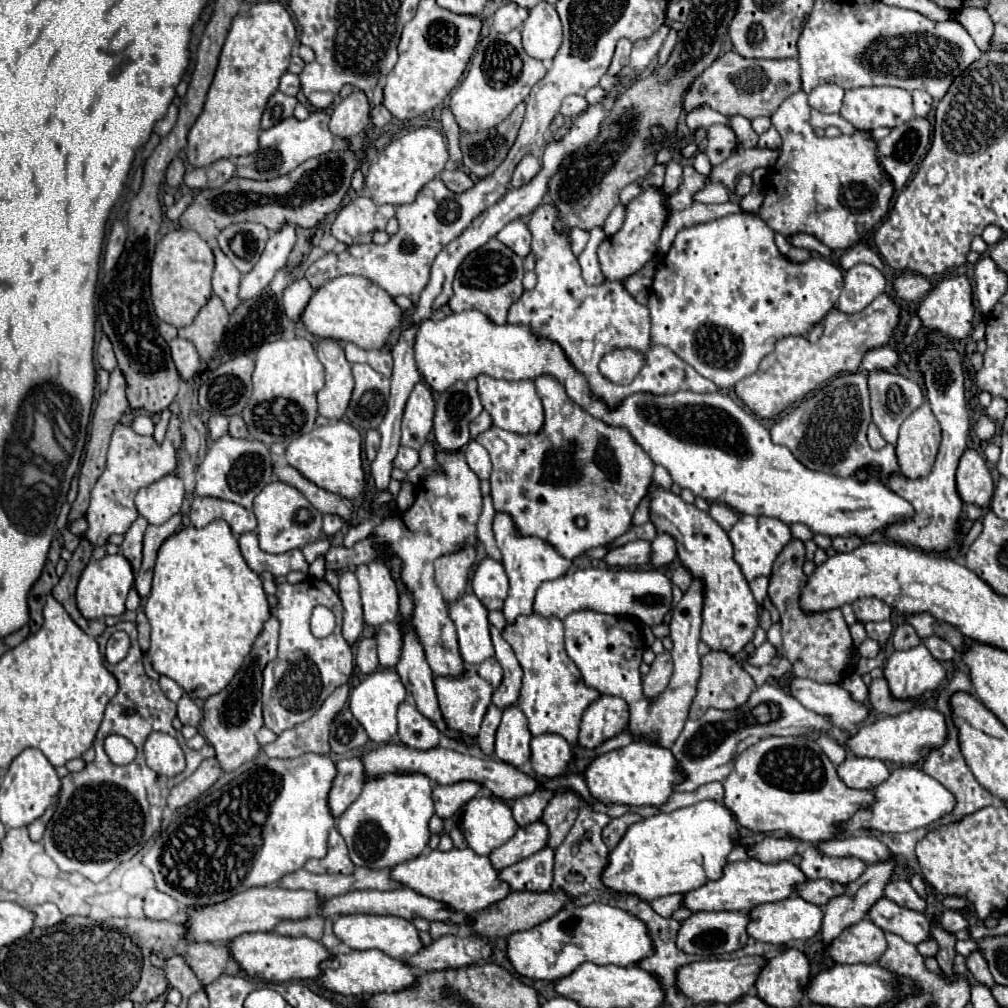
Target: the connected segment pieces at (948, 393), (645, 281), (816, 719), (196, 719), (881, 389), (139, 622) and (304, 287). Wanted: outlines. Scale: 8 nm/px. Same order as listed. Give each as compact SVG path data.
M928 330L928 334L926 334L926 346L918 352L918 368L924 378L926 400L942 428L942 441L934 468L926 478L908 480L900 474L894 474L886 480L886 486L894 488L894 492L898 492L898 496L910 500L910 504L914 504L914 510L916 510L914 520L910 520L910 524L898 524L898 528L888 528L886 536L894 542L912 544L922 550L946 550L946 548L954 546L958 516L964 506L956 492L956 478L954 478L960 456L966 450L966 438L968 438L968 430L970 430L966 398L964 398L964 392L966 392L964 390L964 368L962 368L960 354L956 352L956 348L952 344L952 338L948 338L936 330Z
M652 260L650 264L646 264L640 272L636 272L636 274L632 274L632 276L628 276L628 278L624 278L624 288L632 294L632 296L636 296L642 288L648 288L650 284L652 284L652 276L654 276L654 268L656 268L656 260Z
M766 682L750 694L744 706L738 706L736 710L708 708L700 718L686 720L684 730L670 748L680 764L680 770L686 774L686 780L678 784L676 790L696 790L698 786L708 782L722 782L734 768L736 756L762 738L800 736L830 728L832 724L824 716L806 710L796 698L784 694L778 686Z
M184 694L178 702L178 718L182 724L190 724L190 726L198 726L202 720L202 710L192 702L188 694Z
M884 370L872 372L868 376L868 386L874 424L888 444L896 444L900 424L918 406L924 404L922 388L902 374L892 374Z
M138 610L138 616L136 616L136 628L138 628L138 644L140 648L146 652L148 646L150 646L150 626L148 626L148 620L146 620L146 614L142 610Z
M306 278L294 280L286 290L284 290L284 312L288 318L292 318L294 322L300 320L300 314L304 310L304 306L308 304L310 296L312 296L312 286Z

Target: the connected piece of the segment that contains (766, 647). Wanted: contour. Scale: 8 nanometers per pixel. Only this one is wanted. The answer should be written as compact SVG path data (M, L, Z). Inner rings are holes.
M764 642L760 648L754 648L746 658L744 662L750 664L750 666L764 666L764 664L770 664L770 660L774 658L776 650L770 642Z

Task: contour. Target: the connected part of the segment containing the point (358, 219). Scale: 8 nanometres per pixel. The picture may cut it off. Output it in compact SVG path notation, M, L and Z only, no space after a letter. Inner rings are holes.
M358 196L338 212L332 236L348 246L371 243L374 232L384 230L392 216L394 206L376 206L370 198Z

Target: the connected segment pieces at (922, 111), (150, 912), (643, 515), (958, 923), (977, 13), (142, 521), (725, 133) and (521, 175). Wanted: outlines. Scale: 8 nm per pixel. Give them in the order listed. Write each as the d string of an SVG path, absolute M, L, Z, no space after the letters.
M914 90L914 112L916 116L926 116L932 108L932 96L926 90Z
M156 888L148 890L144 898L144 914L148 920L172 920L178 914L180 906L172 896L158 892Z
M650 496L644 498L634 512L634 524L644 524L648 520L650 520Z
M944 910L944 914L940 916L940 926L952 934L968 928L968 922L966 922L966 916L962 912L956 912L956 910Z
M964 8L962 12L956 14L956 20L968 30L976 46L986 52L990 50L990 38L994 34L994 22L990 20L986 10L980 8Z
M138 516L130 530L124 534L124 542L120 544L120 552L122 556L132 564L132 570L134 574L140 570L140 564L142 564L142 538L144 538L144 532L146 532L146 518Z
M712 124L708 128L708 136L706 138L708 138L706 154L708 154L708 158L710 158L710 162L714 166L722 164L728 158L728 154L736 148L736 136L734 136L734 130L730 126Z
M526 154L518 162L518 166L516 166L514 174L512 174L512 186L520 188L522 184L528 184L538 174L538 168L540 168L540 160L536 156L532 156L532 154Z

